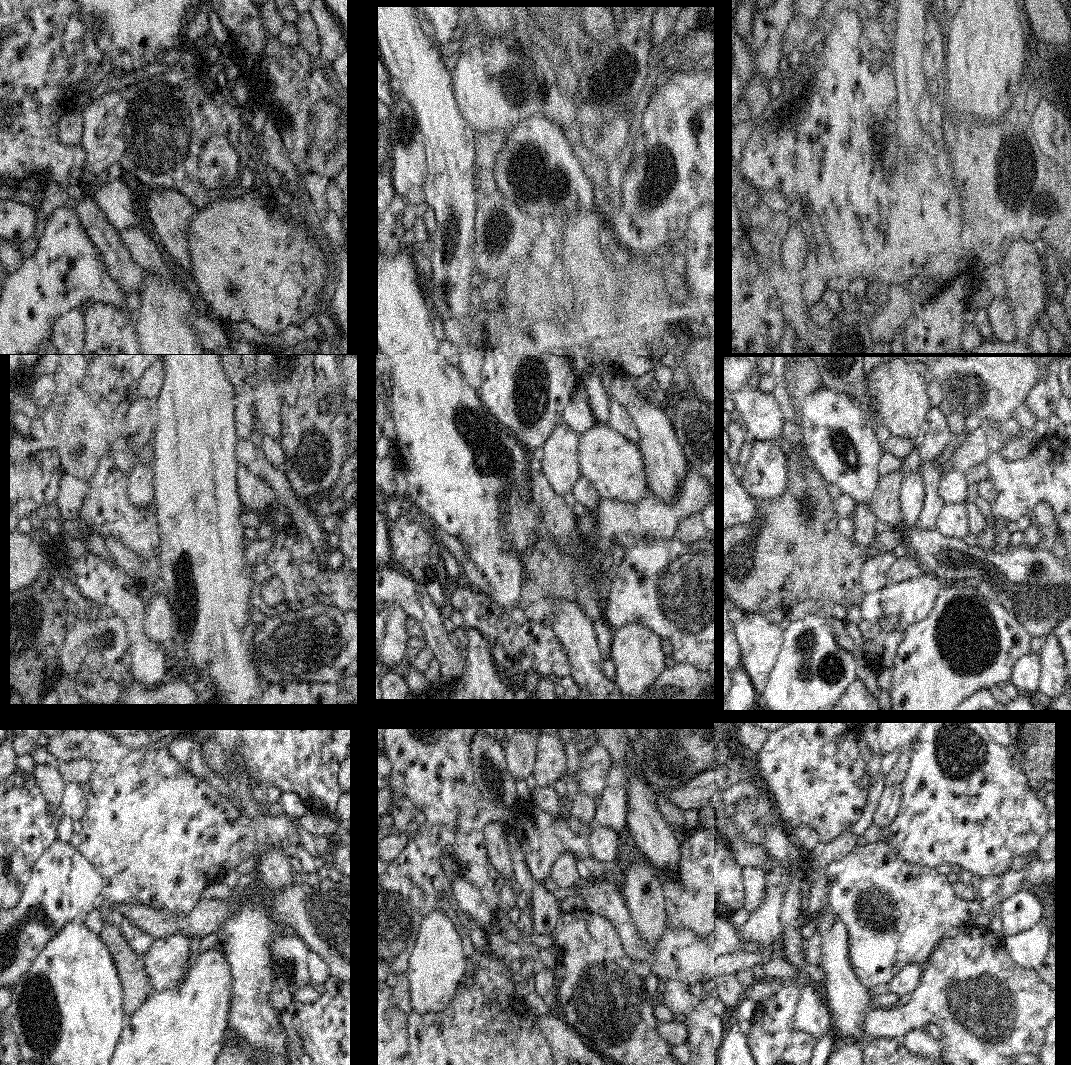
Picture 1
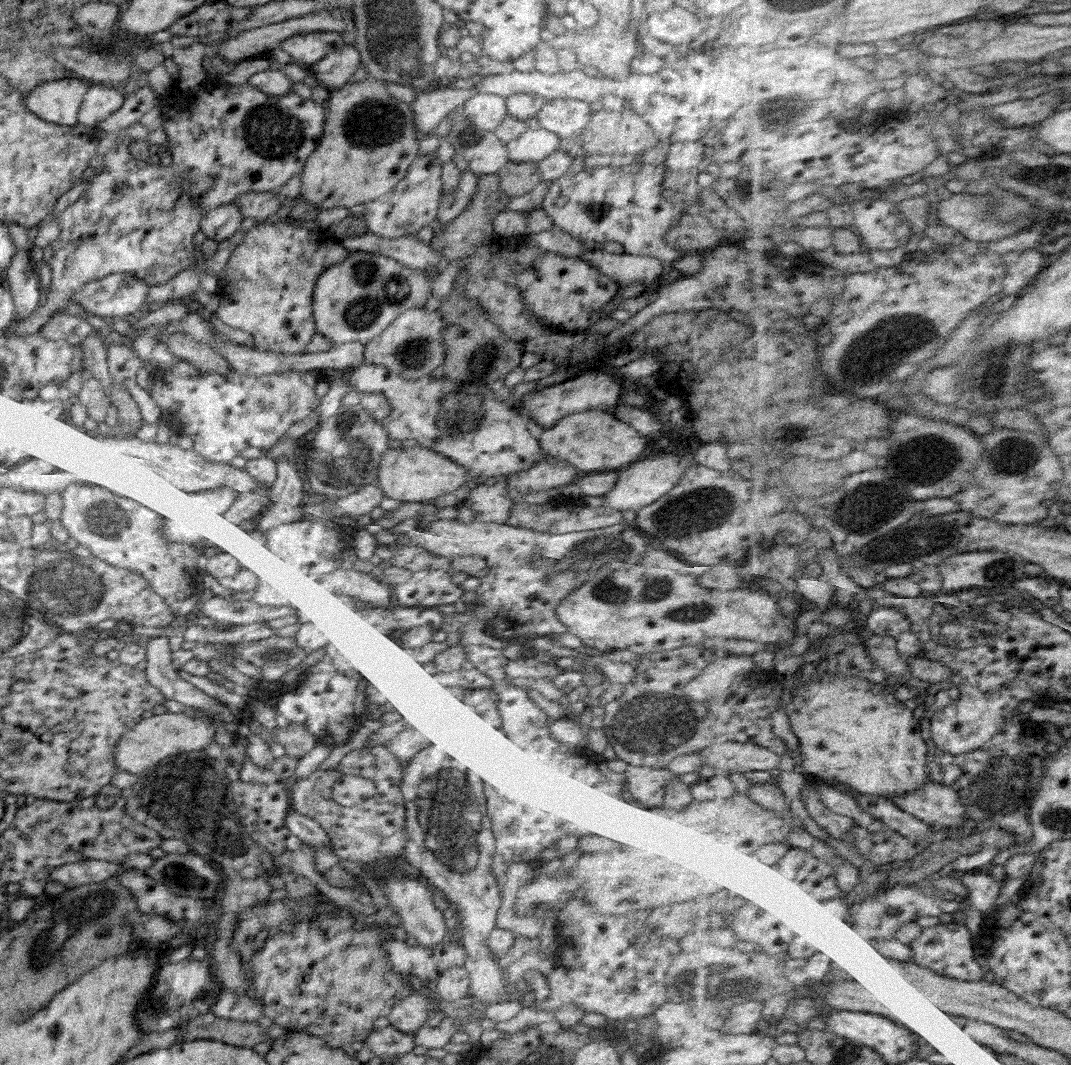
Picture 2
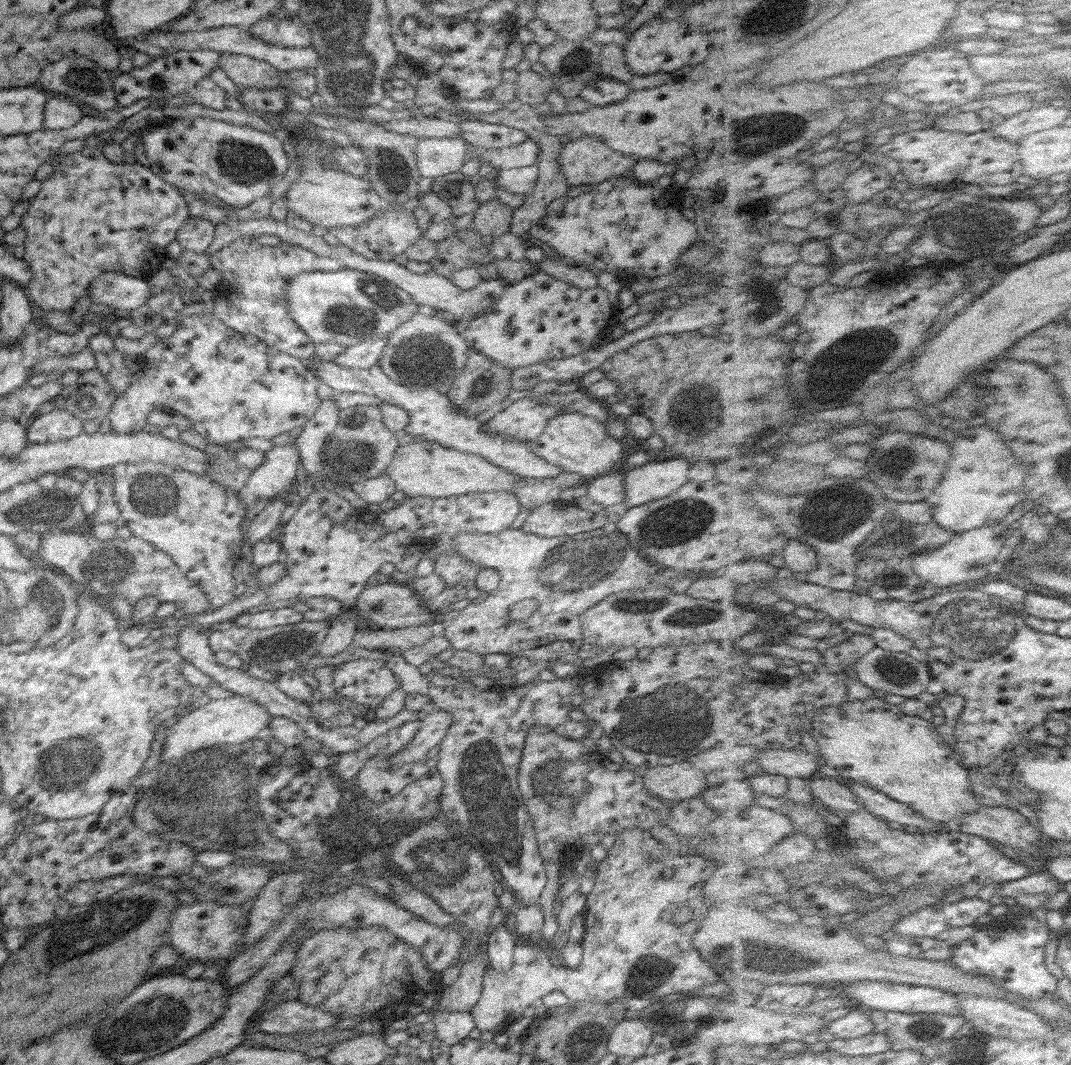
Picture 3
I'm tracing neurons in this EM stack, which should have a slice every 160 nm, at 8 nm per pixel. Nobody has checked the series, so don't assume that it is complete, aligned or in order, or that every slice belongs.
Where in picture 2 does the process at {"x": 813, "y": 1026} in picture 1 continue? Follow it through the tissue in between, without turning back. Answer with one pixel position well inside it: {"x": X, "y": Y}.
{"x": 59, "y": 328}

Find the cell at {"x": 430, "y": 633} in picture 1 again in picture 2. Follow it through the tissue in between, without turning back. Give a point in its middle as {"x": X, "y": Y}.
{"x": 527, "y": 813}

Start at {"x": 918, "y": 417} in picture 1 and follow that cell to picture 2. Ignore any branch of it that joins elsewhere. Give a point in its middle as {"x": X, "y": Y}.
{"x": 607, "y": 133}

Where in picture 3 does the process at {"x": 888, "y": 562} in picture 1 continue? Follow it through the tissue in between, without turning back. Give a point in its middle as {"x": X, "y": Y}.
{"x": 442, "y": 224}

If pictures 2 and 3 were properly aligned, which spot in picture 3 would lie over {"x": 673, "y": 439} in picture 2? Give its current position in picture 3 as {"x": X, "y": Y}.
{"x": 657, "y": 452}

